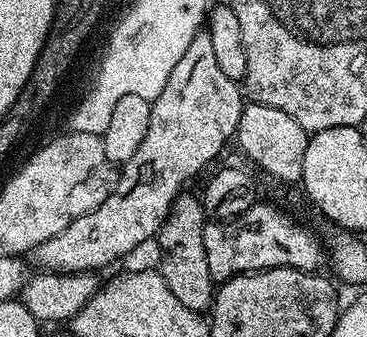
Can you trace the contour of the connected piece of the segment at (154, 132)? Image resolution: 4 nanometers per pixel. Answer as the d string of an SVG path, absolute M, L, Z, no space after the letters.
M209 29L199 30L192 44L188 44L188 52L180 56L180 64L172 68L172 76L168 76L164 92L160 92L160 96L152 99L148 132L140 148L136 148L136 152L121 167L120 177L108 200L104 200L104 204L100 204L92 212L72 220L72 224L68 224L64 232L52 236L52 240L44 240L44 244L40 244L32 252L32 258L35 258L42 265L39 267L46 272L60 274L75 274L85 270L102 272L105 266L112 265L117 258L132 253L149 238L151 241L166 223L172 204L178 195L183 193L185 186L182 185L189 178L196 177L225 148L226 141L229 138L231 141L237 135L243 105L243 87L228 76L224 76L212 48Z

